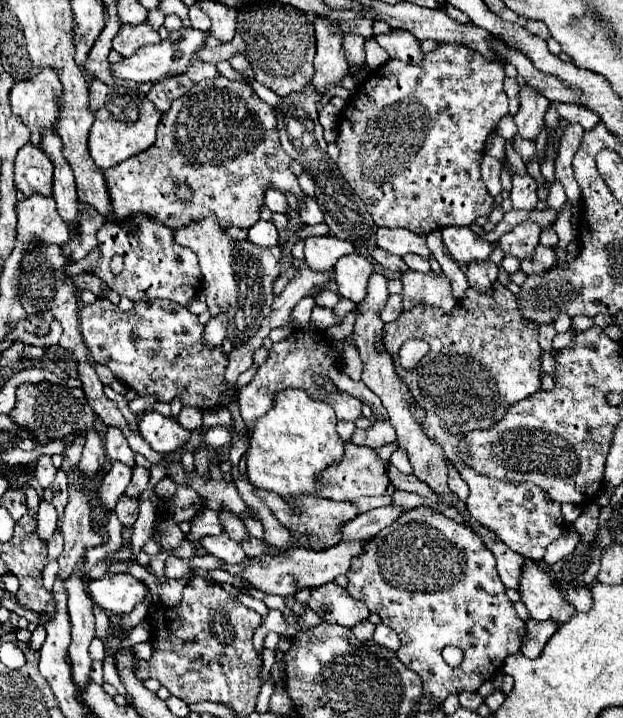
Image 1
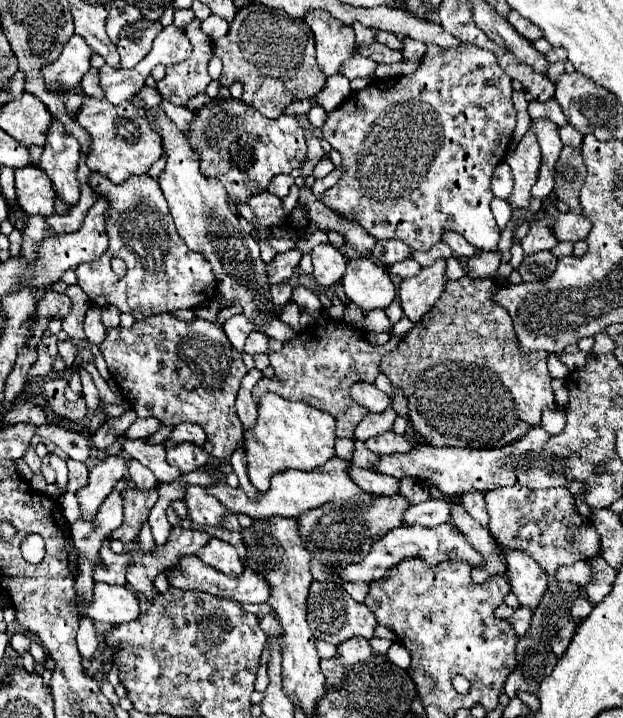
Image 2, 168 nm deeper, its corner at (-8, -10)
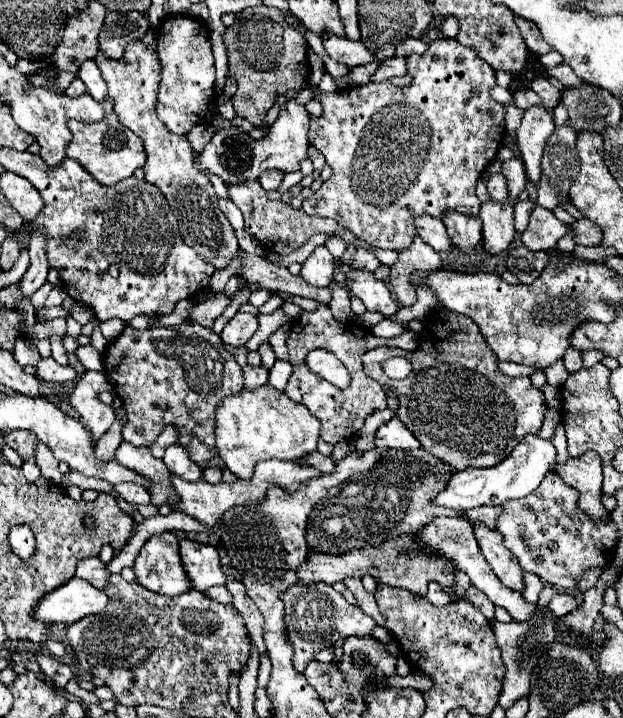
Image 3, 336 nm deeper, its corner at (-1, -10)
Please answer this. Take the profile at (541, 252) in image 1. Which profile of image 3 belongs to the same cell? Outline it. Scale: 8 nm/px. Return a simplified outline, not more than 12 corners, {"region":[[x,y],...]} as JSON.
{"region":[[523,244],[509,250],[507,270],[523,284],[537,280],[547,252],[531,252]]}

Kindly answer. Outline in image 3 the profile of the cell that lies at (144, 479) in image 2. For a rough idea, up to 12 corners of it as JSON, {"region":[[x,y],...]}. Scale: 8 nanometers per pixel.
{"region":[[121,482],[115,490],[131,504],[149,504],[141,484]]}

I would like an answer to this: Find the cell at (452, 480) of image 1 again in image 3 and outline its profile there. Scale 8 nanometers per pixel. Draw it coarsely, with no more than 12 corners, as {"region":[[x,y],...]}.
{"region":[[499,506],[467,510],[463,518],[471,524],[495,528]]}

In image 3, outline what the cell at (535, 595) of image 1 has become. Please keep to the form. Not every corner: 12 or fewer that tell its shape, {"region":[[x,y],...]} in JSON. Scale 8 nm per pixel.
{"region":[[473,526],[479,548],[497,578],[523,592],[523,568],[497,530]]}

